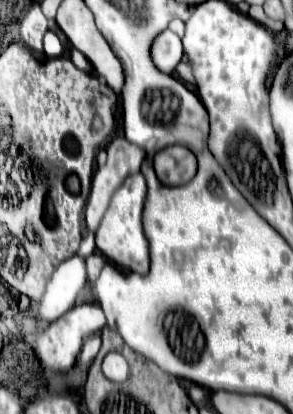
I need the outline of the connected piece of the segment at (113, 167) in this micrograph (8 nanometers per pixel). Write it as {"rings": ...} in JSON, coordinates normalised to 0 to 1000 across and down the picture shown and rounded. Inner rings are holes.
{"rings":[[[389,333],[362,362],[369,391],[334,406],[314,430],[307,488],[287,512],[287,536],[307,560],[328,560],[396,454],[430,435],[430,425],[478,415],[478,396],[491,386],[485,357],[444,348],[430,333]]]}

